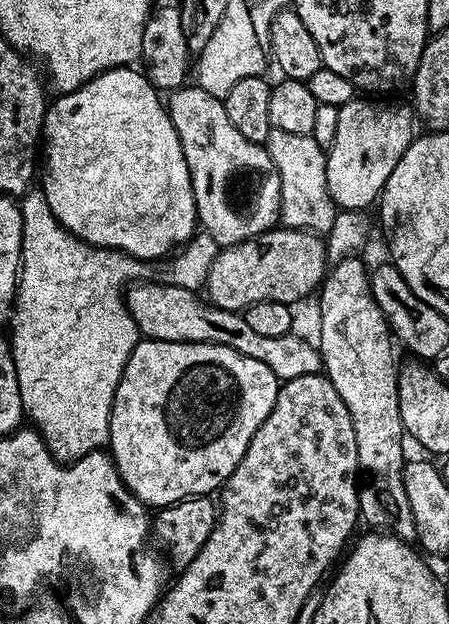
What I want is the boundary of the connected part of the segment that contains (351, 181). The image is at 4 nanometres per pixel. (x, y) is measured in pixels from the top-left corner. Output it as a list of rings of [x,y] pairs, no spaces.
[[[355,98],[339,107],[338,130],[334,130],[334,142],[327,149],[326,155],[326,186],[332,196],[332,202],[337,209],[367,210],[372,204],[375,205],[380,199],[380,191],[386,186],[386,178],[390,178],[394,166],[398,166],[398,158],[406,154],[408,147],[412,145],[414,131],[414,112],[406,103],[383,104],[380,98]]]

